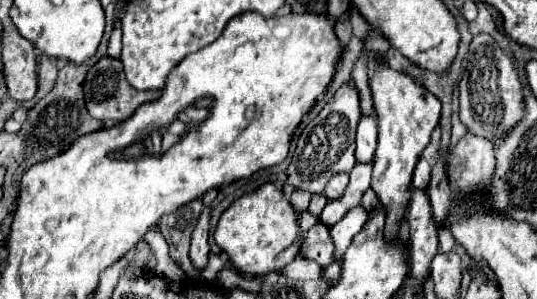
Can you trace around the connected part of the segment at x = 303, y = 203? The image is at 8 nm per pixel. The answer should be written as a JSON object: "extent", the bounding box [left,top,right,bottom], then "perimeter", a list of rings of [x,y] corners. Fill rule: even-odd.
{"extent":[289,190,311,214],"perimeter":[[[295,190],[295,192],[291,194],[291,198],[289,198],[289,202],[291,202],[291,206],[295,208],[295,212],[297,212],[297,214],[301,214],[301,212],[305,212],[305,210],[307,210],[309,200],[311,200],[311,196],[309,196],[307,192],[303,194],[303,192],[297,192],[297,190]]]}

